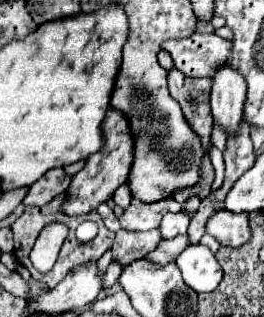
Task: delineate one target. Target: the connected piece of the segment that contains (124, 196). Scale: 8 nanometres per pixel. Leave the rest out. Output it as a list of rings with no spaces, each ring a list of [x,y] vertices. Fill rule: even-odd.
[[[128,181],[122,183],[122,185],[116,189],[116,193],[114,193],[112,199],[114,199],[114,203],[120,205],[122,209],[126,209],[126,207],[130,205],[130,201],[132,201],[132,193],[130,193],[130,187],[128,187]]]

